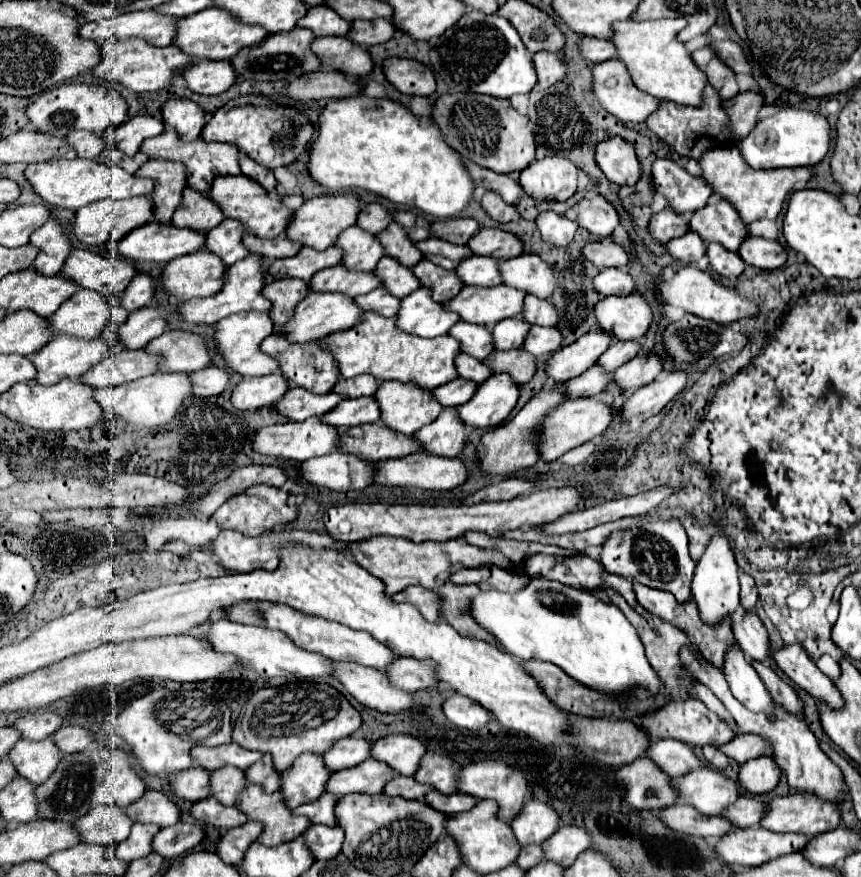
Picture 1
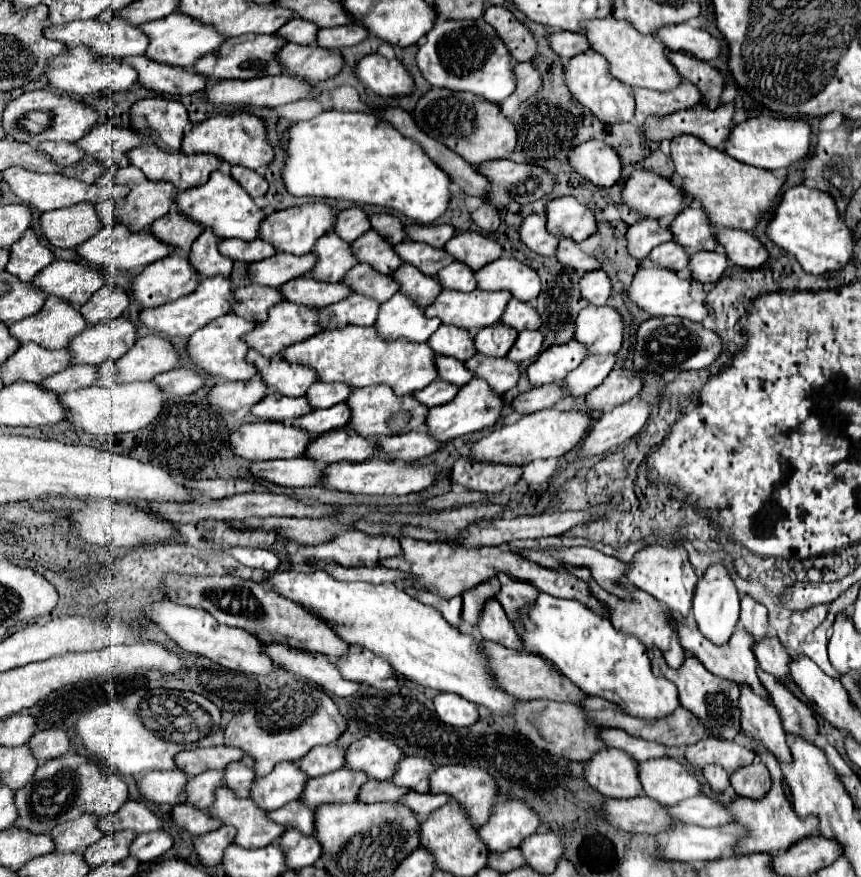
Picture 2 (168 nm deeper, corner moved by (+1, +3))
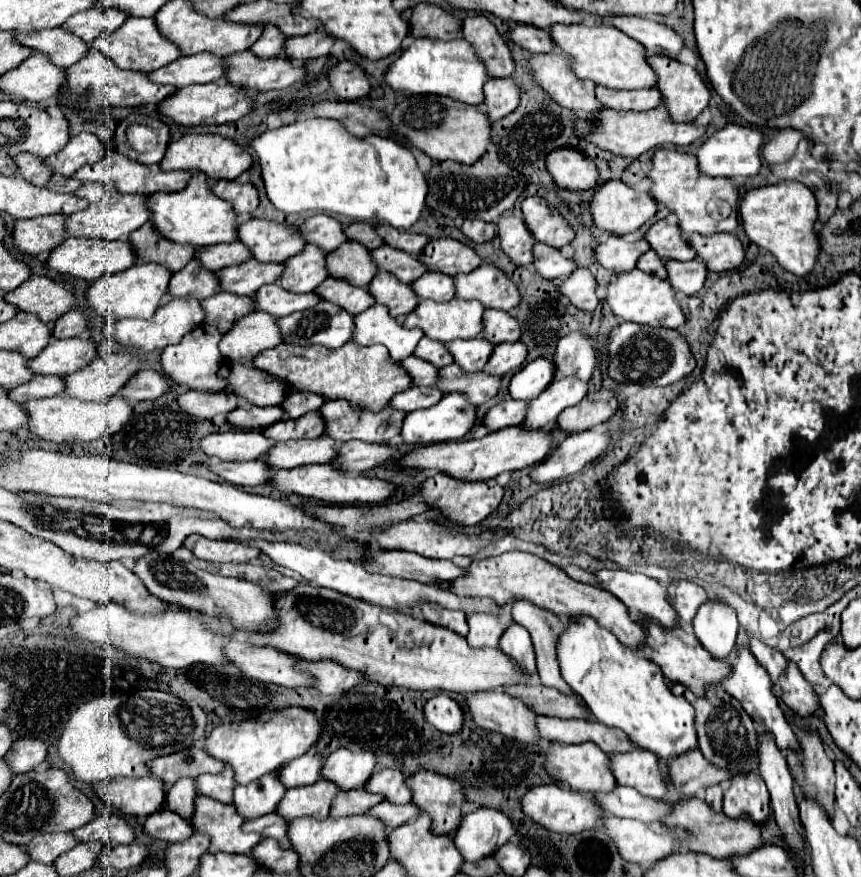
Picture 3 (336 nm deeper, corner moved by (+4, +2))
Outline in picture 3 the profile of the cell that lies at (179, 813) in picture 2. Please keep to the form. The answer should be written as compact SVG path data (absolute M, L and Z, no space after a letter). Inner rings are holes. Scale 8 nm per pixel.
M162 809L162 811L152 813L152 817L146 819L144 829L152 837L168 841L168 843L184 841L184 839L188 839L190 835L196 833L196 829L192 827L192 823L188 819L180 817L178 813L170 811L170 809Z

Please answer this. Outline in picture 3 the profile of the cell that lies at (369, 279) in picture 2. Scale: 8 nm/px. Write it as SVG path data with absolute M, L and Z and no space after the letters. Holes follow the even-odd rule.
M328 277L320 287L316 287L316 291L320 291L326 301L340 303L340 307L352 311L352 315L358 315L376 303L374 295L370 295L366 287L352 287L346 279Z

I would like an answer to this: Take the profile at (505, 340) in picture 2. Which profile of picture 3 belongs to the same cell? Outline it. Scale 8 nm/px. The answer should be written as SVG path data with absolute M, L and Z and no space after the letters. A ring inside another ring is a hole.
M484 337L456 339L448 343L448 351L452 351L454 363L458 363L464 371L480 371L488 363L494 345Z

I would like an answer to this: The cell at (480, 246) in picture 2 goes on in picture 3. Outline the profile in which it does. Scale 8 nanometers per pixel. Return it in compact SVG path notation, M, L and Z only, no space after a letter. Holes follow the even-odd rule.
M450 237L432 239L420 253L420 259L430 271L440 271L452 277L458 273L470 273L484 261L470 245Z

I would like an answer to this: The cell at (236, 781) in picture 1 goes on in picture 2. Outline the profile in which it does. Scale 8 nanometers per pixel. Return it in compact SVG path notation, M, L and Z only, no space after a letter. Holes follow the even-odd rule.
M207 770L203 774L197 774L195 778L189 778L187 782L187 802L193 806L199 806L199 810L207 810L215 796L215 788L223 784L223 772L221 770Z

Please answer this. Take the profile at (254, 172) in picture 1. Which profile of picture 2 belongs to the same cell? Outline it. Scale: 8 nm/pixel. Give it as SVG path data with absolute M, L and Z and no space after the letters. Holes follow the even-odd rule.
M233 166L233 168L231 168L231 178L233 178L239 186L243 186L243 190L245 190L251 198L265 196L265 192L267 192L267 180L265 180L261 174L249 170L249 168Z

